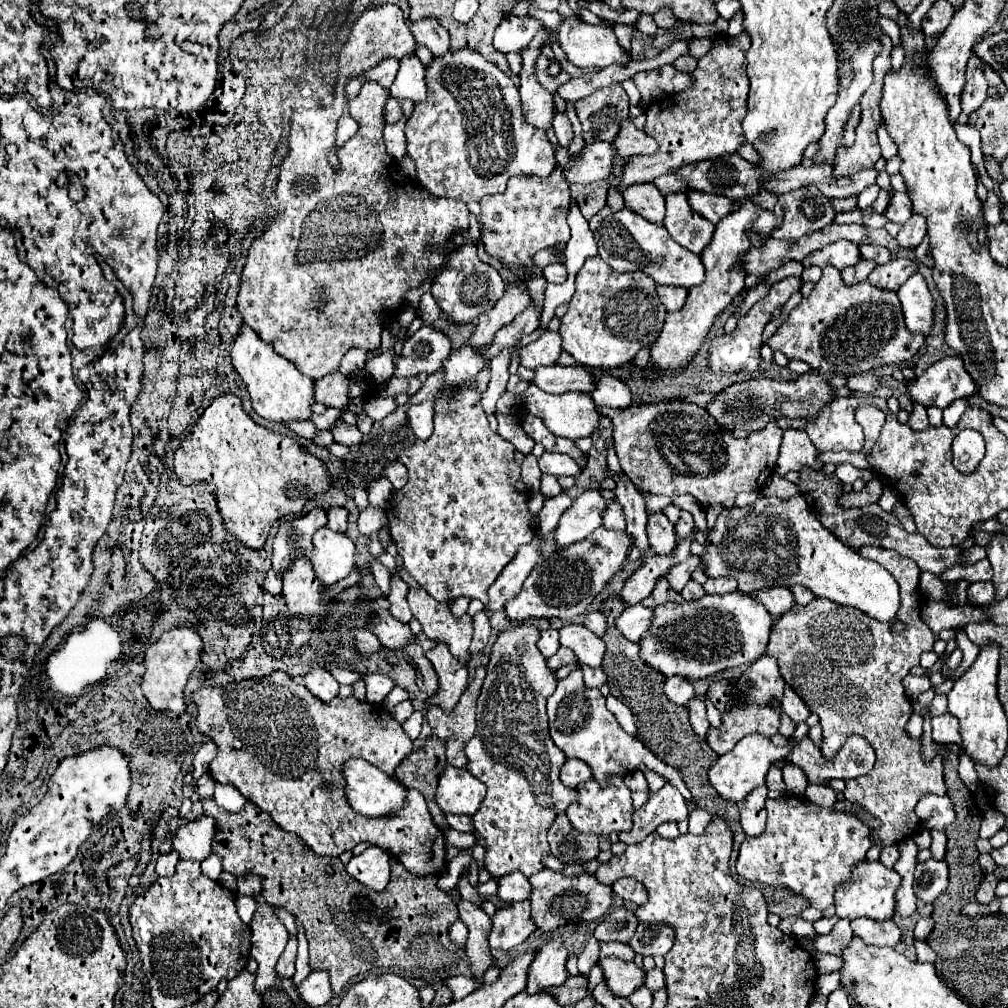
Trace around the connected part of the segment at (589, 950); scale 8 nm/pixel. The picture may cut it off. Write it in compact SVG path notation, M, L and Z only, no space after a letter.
M589 937L589 941L587 941L587 947L583 949L583 953L579 955L579 961L577 961L579 973L581 973L581 975L589 975L589 971L591 971L591 965L597 961L597 957L599 957L597 939L595 939L595 937Z

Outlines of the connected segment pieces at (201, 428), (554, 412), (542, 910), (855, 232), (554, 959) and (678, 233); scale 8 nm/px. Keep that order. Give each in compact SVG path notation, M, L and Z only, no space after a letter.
M227 393L217 397L201 415L199 423L185 437L185 441L175 451L175 473L183 485L209 481L215 483L217 505L225 519L227 531L245 543L251 549L263 547L269 527L283 515L299 513L305 507L305 501L315 499L329 489L333 489L333 475L329 473L325 461L301 449L299 443L283 433L273 433L261 425L257 425L241 407L239 397Z
M529 385L527 393L523 395L523 403L525 407L541 417L545 421L545 425L559 437L569 437L569 439L579 439L579 437L591 437L595 429L599 429L599 423L603 419L603 415L599 415L595 401L591 399L589 393L583 391L573 391L573 393L561 393L561 395L551 395L545 393L533 385Z
M543 869L531 875L529 881L533 885L531 917L541 931L553 931L567 923L595 921L611 909L611 897L613 897L611 885L599 883L597 877L591 873L579 873L567 877L563 873L553 873L551 869Z
M827 225L827 227L823 227L823 231L807 233L807 235L803 235L803 239L799 239L799 241L795 241L795 243L787 243L787 241L779 241L779 239L767 237L761 247L751 247L751 249L745 253L745 257L743 257L743 267L745 267L747 273L761 277L761 275L767 275L769 271L777 269L779 265L783 265L783 263L787 263L787 261L791 261L791 259L795 259L795 261L801 263L807 255L811 255L811 251L819 251L819 247L827 247L827 245L831 245L831 243L835 243L835 241L841 241L841 239L849 239L849 241L861 245L861 243L865 243L867 233L869 233L869 231L867 231L865 225Z
M559 939L543 943L537 951L535 961L529 967L525 991L529 995L535 995L547 987L563 985L569 977L569 973L565 969L565 961L567 961L567 951Z
M685 191L671 193L665 197L665 201L665 229L677 243L699 255L709 245L715 225L711 225L711 221L703 219L699 213L691 211Z

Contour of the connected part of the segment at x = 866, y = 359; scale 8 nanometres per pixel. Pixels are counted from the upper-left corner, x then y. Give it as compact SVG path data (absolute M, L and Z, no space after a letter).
M835 267L823 269L813 293L767 339L767 345L773 351L781 351L787 359L799 359L813 369L843 377L865 373L887 363L907 363L923 343L925 335L907 331L897 293L873 287L869 281L845 285Z

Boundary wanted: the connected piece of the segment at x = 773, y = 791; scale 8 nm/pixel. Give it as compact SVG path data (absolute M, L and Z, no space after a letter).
M783 759L783 763L775 763L769 773L767 773L767 789L768 797L771 799L777 799L781 795L786 794L785 783L783 783L783 765L787 763L787 759Z

